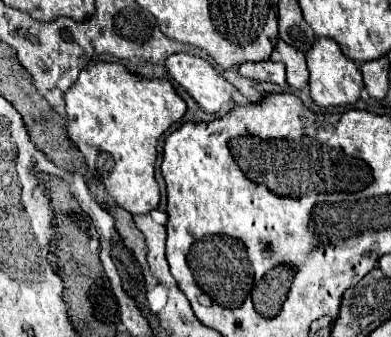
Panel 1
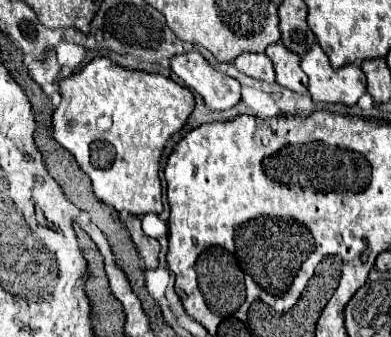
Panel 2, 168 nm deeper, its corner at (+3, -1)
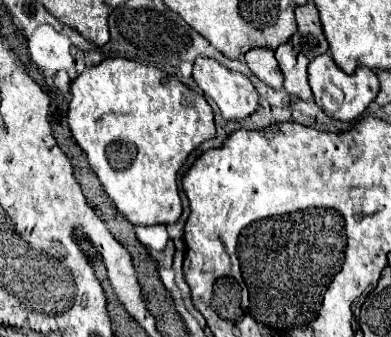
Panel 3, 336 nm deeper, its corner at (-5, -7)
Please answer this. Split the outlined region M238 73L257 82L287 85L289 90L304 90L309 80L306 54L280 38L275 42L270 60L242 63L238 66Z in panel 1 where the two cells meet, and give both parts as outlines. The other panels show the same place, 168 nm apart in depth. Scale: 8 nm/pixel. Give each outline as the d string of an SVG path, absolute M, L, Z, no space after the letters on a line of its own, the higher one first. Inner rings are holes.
M277 38L270 61L281 62L286 66L286 84L289 90L304 90L308 86L309 68L306 54Z
M265 60L262 62L247 61L238 66L240 76L257 82L270 82L277 86L286 86L286 66L281 62Z

